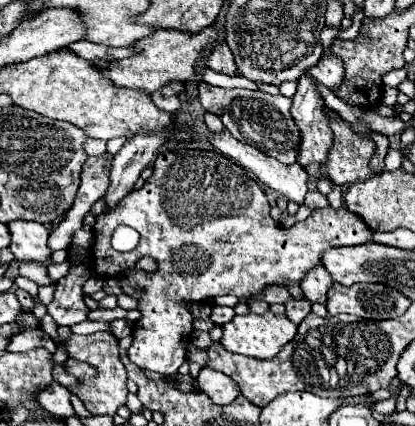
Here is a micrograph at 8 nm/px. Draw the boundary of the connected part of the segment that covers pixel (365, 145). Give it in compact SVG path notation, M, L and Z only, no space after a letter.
M331 120L335 142L329 150L327 172L333 184L353 184L371 176L369 158L375 152L375 142L355 134L345 120Z

